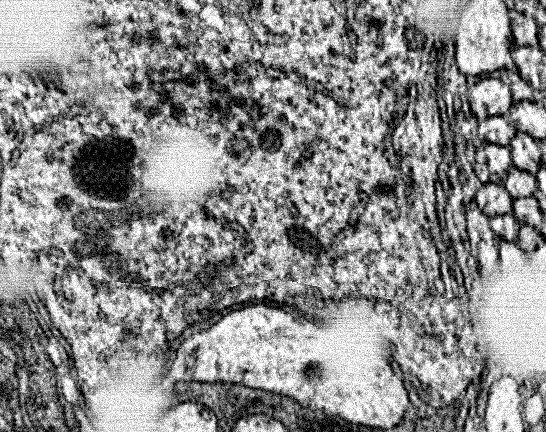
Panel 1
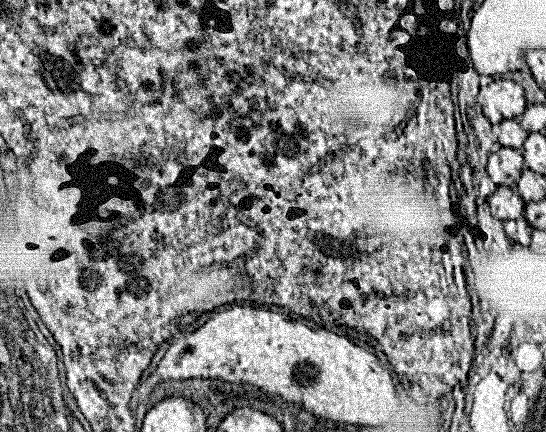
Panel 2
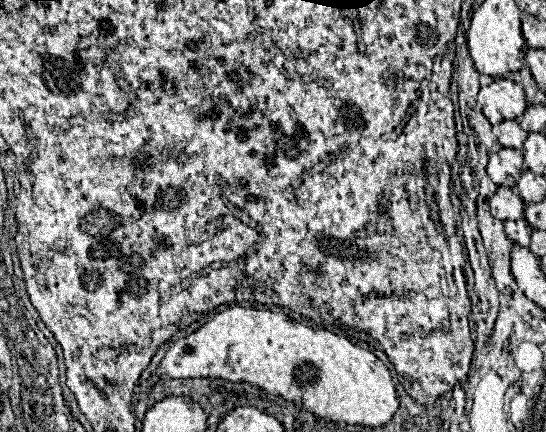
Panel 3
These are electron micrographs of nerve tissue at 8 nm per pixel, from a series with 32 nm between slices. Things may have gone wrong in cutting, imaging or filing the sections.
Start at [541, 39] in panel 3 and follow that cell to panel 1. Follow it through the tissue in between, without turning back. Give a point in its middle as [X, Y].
[525, 31]

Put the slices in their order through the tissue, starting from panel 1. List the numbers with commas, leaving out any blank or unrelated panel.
1, 2, 3

